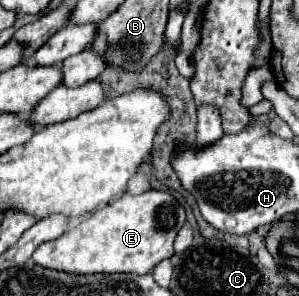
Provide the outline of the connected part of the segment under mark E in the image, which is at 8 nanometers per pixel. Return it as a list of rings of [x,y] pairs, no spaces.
[[[146,191],[140,195],[122,195],[104,209],[84,219],[76,229],[54,241],[42,243],[32,261],[46,269],[90,275],[90,273],[152,273],[156,263],[172,257],[174,237],[184,225],[184,207],[164,191]]]

